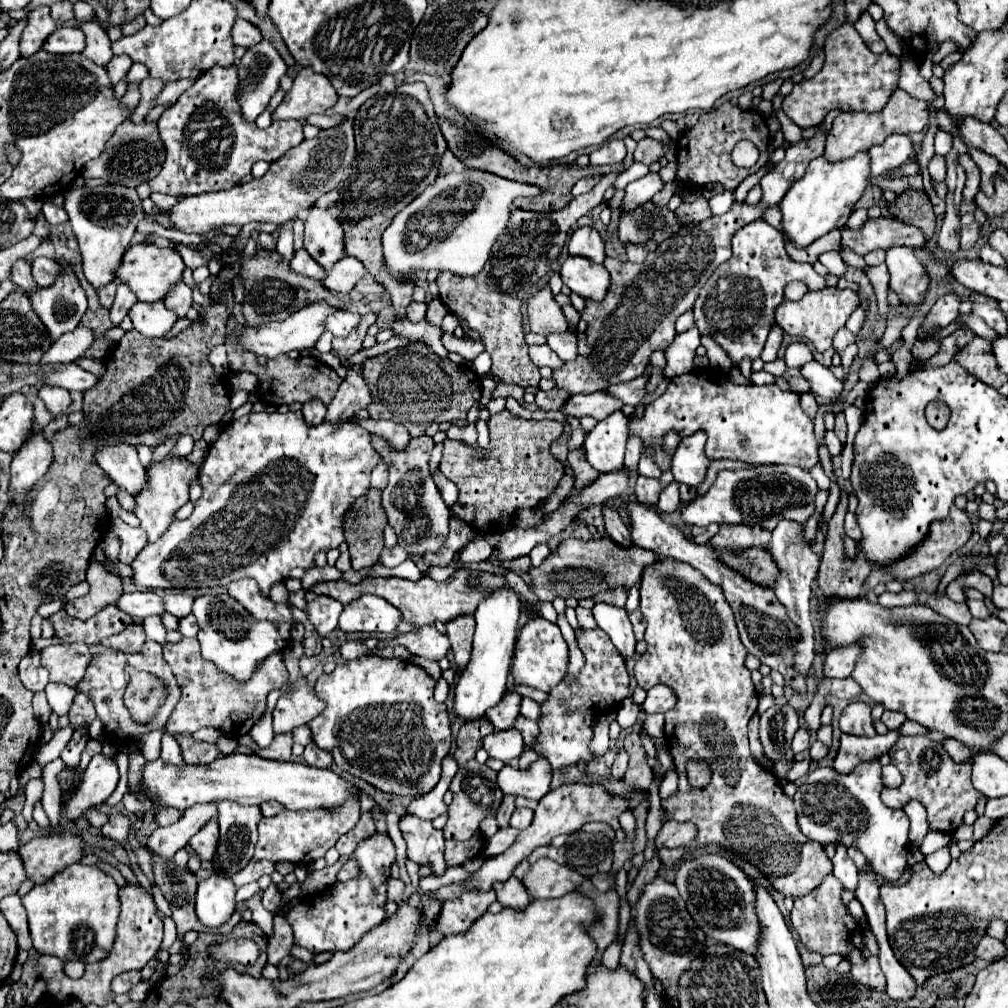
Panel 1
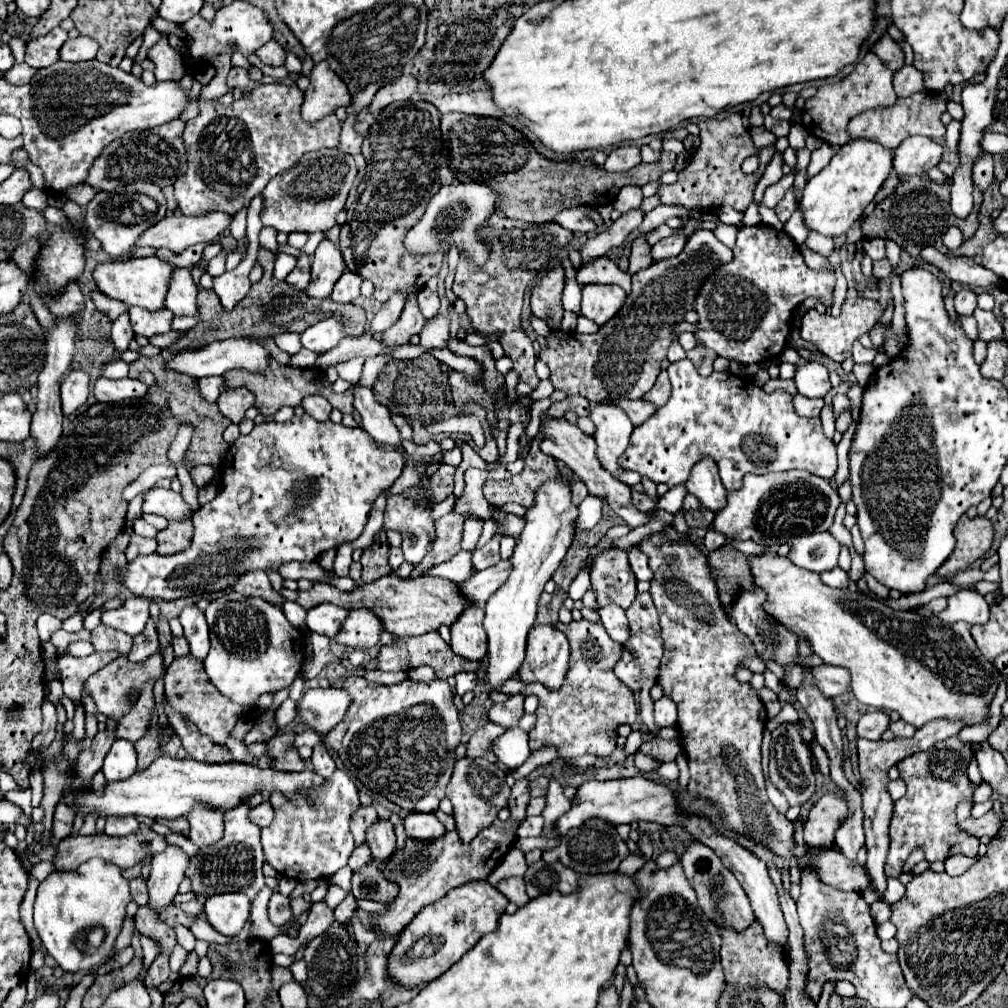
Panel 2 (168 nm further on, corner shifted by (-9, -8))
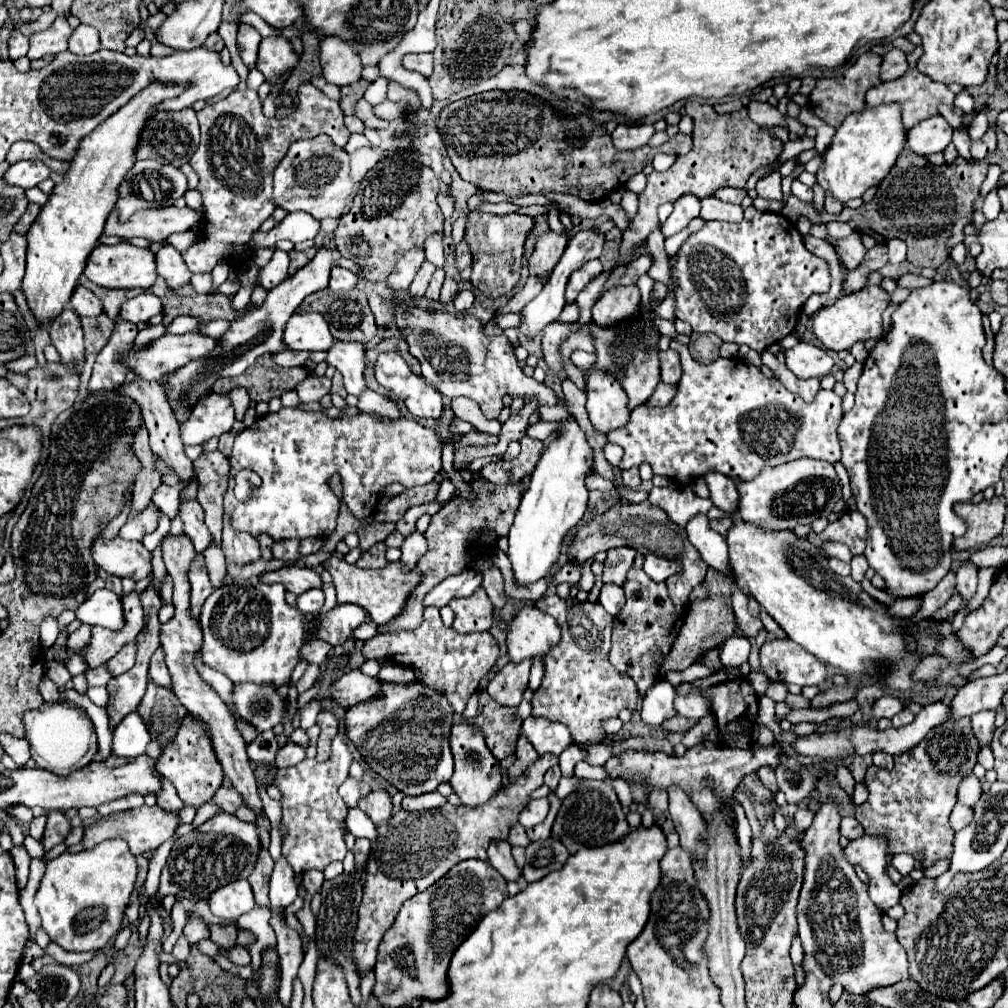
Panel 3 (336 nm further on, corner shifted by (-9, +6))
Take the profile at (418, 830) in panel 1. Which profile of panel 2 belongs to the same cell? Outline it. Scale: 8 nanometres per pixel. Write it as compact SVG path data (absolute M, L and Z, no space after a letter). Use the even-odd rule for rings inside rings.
M408 814L404 818L404 828L408 836L420 840L440 838L446 832L444 824L434 814Z

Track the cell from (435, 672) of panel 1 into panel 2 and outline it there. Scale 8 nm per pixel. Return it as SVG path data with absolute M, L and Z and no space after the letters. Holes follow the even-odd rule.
M419 666L407 671L408 678L415 682L427 682L435 679L435 672L430 666Z

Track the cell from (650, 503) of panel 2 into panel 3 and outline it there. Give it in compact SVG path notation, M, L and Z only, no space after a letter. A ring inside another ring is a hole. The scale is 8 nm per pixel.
M638 468L622 470L620 476L622 476L624 486L628 486L628 488L632 488L632 490L638 490L638 488L640 488L640 482L642 482L642 480L640 480L640 476L638 476Z

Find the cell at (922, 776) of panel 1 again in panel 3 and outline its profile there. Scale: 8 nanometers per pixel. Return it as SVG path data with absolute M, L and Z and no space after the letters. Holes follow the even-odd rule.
M970 718L932 728L930 734L912 750L894 756L894 768L874 772L874 766L866 772L866 786L870 796L858 806L854 818L864 826L868 836L882 836L888 842L890 854L908 852L918 856L924 850L926 864L934 864L940 858L952 856L954 830L948 826L950 812L956 804L956 790L964 776L968 776L976 764L980 744L972 732Z

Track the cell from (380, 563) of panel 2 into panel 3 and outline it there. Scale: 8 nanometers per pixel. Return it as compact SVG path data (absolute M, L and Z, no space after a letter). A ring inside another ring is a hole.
M378 542L374 544L368 552L364 552L360 556L360 560L356 562L360 568L382 568L388 564L386 560L386 544L384 542Z

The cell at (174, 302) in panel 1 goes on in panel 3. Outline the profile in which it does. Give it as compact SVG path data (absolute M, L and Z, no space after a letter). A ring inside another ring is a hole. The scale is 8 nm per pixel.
M162 246L160 252L156 252L156 264L158 264L156 268L158 274L166 280L168 288L172 290L188 284L192 278L192 272L188 270L182 254L172 246ZM158 256L160 256L160 262L158 262Z

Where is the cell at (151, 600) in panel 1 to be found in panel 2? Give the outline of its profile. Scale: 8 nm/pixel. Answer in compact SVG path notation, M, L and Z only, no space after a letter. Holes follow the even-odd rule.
M128 598L124 602L124 606L120 606L116 610L104 610L100 616L104 626L120 630L128 636L138 636L144 630L148 618L150 618L150 614L148 614L146 598Z

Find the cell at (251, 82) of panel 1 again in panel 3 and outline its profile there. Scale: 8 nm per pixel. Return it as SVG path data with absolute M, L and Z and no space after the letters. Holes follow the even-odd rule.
M240 24L240 28L238 28L238 50L240 50L240 56L248 68L256 66L260 40L262 40L262 36L252 26Z

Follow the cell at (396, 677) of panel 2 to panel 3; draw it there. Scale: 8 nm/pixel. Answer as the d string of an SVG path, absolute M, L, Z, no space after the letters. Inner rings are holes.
M386 662L378 672L378 680L382 680L382 682L410 682L410 680L414 680L414 672L412 672L412 668L404 668L400 664Z

